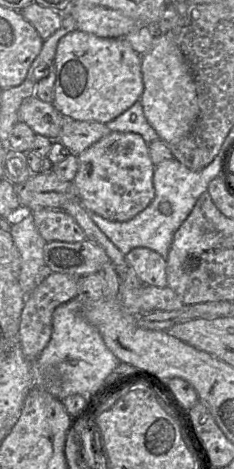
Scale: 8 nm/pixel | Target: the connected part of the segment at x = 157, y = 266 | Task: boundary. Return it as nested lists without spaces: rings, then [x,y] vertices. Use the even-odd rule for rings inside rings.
[[[143,247],[134,248],[125,260],[143,284],[158,288],[168,286],[167,261],[157,252]]]

